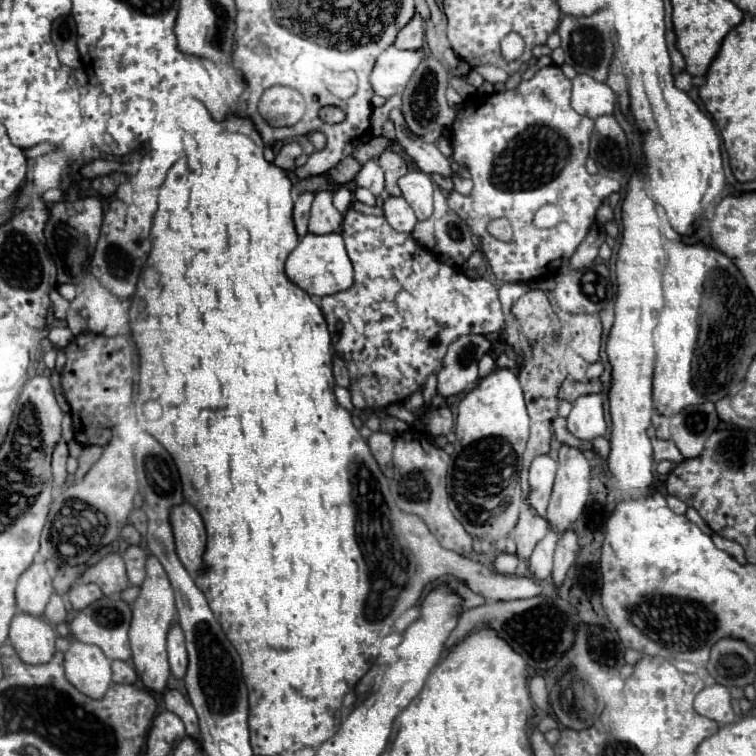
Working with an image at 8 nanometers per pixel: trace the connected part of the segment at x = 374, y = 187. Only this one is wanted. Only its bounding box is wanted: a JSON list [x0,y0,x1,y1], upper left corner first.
[355,159,385,197]

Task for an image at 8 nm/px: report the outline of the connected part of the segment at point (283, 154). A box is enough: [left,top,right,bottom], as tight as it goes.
[275,141,303,171]

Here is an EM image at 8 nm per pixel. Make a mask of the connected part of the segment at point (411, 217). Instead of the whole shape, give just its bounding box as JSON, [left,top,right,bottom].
[383,197,417,233]

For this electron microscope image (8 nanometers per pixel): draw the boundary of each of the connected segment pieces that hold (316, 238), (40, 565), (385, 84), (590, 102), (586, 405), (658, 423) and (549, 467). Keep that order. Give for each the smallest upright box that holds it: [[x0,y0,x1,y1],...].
[[285,233,353,297],[17,561,53,617],[371,47,425,99],[571,75,617,119],[567,395,605,441],[653,413,671,439],[529,455,557,517]]

